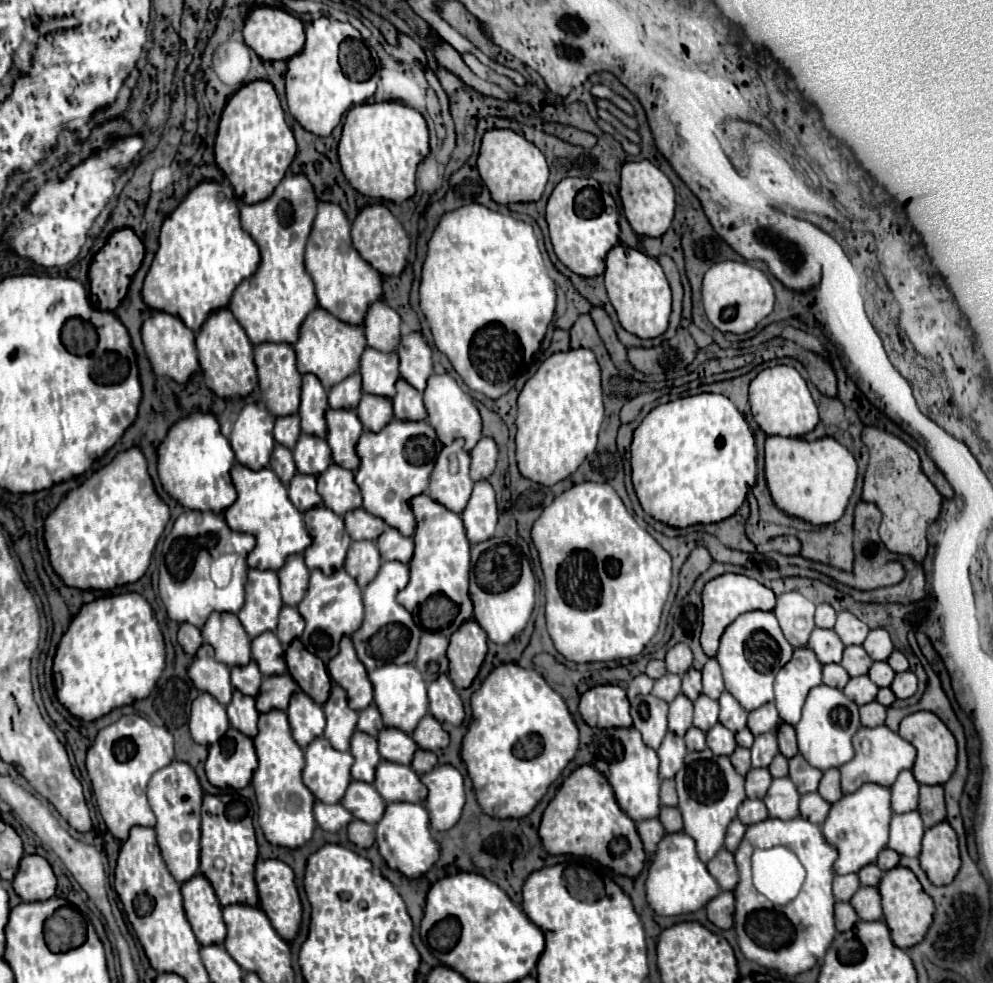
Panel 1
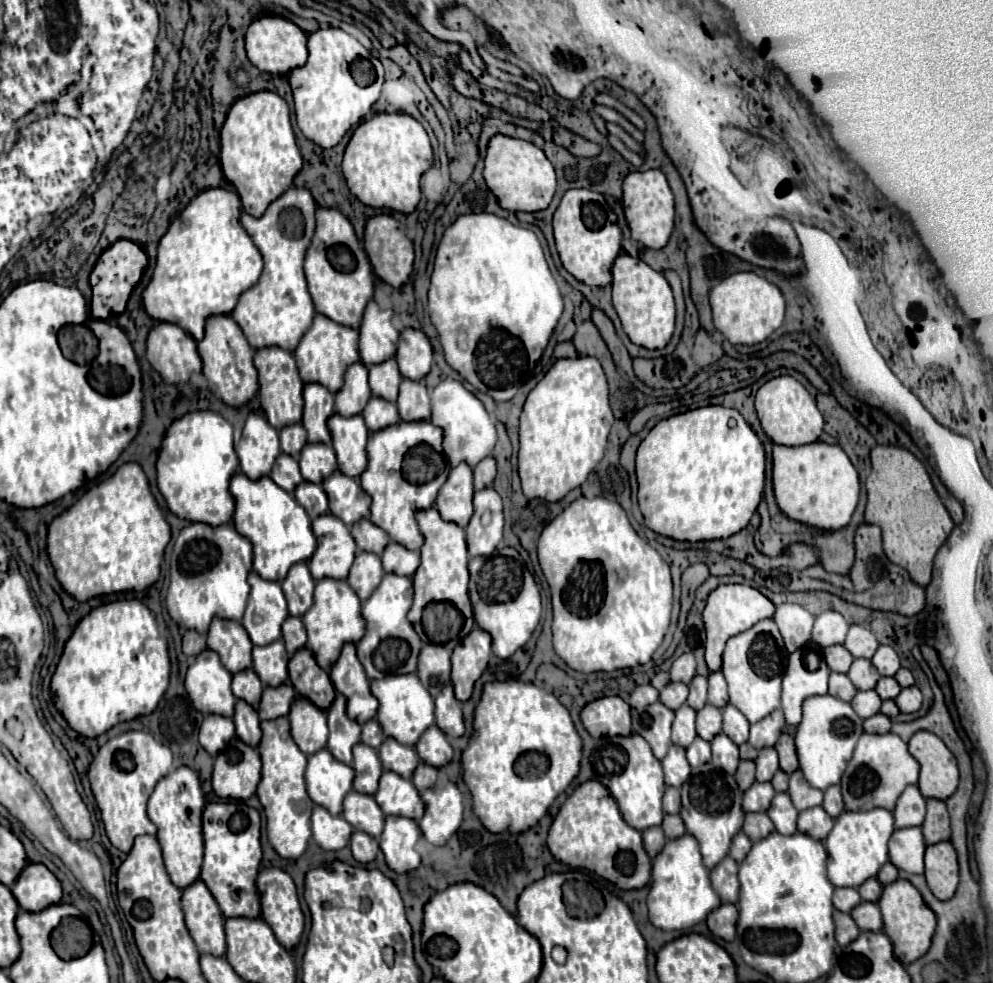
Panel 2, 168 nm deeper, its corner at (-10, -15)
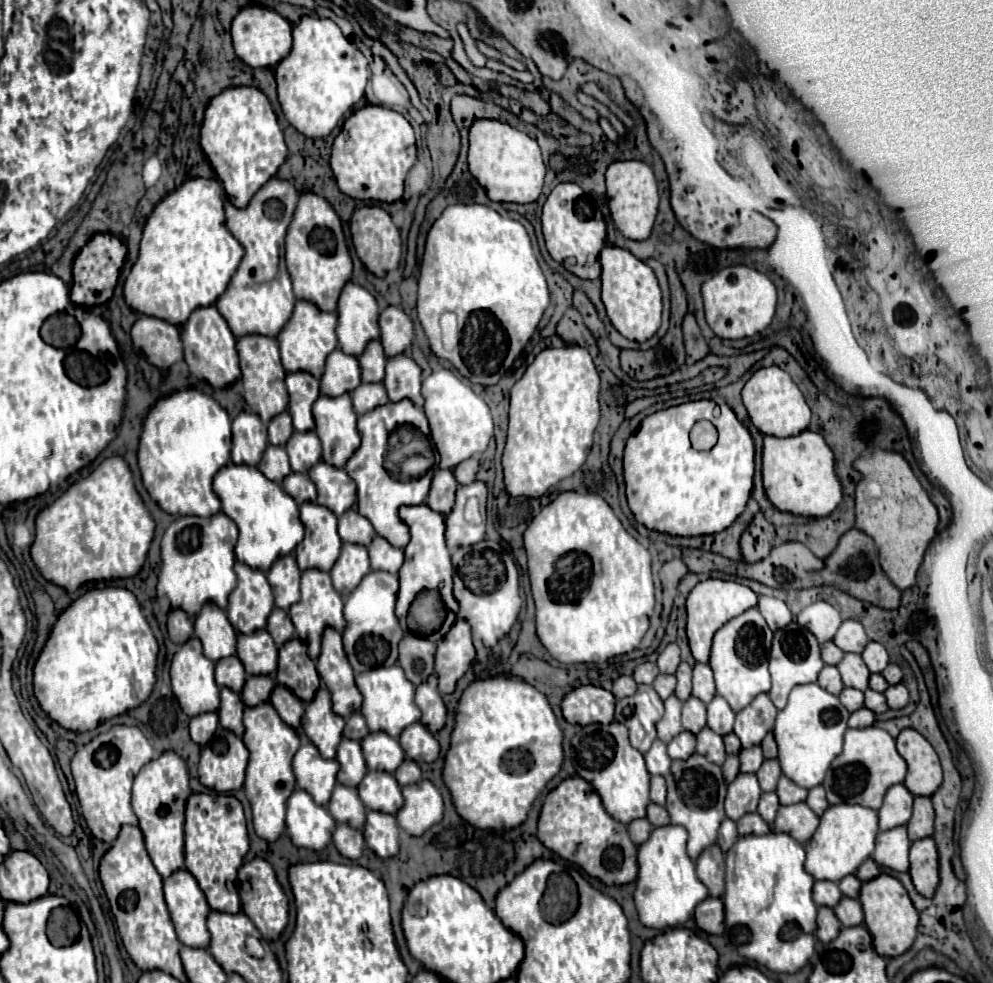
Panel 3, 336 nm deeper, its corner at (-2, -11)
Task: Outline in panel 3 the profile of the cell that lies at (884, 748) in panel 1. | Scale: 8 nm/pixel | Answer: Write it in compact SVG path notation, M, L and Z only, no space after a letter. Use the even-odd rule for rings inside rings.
M876 726L848 728L844 736L842 754L830 764L824 778L824 790L830 804L860 804L872 810L882 806L884 794L890 786L904 782L906 760L898 754L894 738Z

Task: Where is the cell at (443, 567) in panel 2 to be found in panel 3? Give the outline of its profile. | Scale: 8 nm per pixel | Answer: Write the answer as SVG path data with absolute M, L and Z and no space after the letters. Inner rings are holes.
M418 504L418 506L402 506L400 508L400 518L408 524L410 528L410 544L404 548L406 560L400 568L400 590L398 590L398 602L396 602L396 616L400 624L404 624L404 616L408 614L408 604L416 598L420 590L438 590L446 608L452 612L458 612L456 598L452 596L452 560L450 552L446 546L446 524L444 516L438 512L432 512L428 504Z

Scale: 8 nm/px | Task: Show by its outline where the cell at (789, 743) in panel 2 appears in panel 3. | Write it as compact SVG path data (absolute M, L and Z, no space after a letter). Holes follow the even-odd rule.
M772 732L762 740L762 750L764 750L764 758L778 758L778 746Z

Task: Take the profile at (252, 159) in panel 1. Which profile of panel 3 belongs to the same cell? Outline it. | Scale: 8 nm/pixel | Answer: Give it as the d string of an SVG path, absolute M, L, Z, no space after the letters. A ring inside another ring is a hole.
M252 86L228 88L210 100L200 132L200 144L216 176L222 180L228 200L236 208L246 208L250 198L276 176L288 156L288 148L268 96Z

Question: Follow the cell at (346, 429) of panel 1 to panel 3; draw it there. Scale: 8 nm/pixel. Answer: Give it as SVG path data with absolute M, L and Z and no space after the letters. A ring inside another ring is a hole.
M350 394L338 398L320 396L312 406L312 414L316 420L316 434L322 442L322 460L336 468L344 468L360 446Z

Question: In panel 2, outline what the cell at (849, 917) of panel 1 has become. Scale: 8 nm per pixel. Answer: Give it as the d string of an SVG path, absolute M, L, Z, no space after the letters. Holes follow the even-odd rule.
M834 910L832 918L834 918L834 926L836 926L836 942L840 946L848 946L852 940L856 940L860 930L856 928L856 922L852 920L850 914Z

